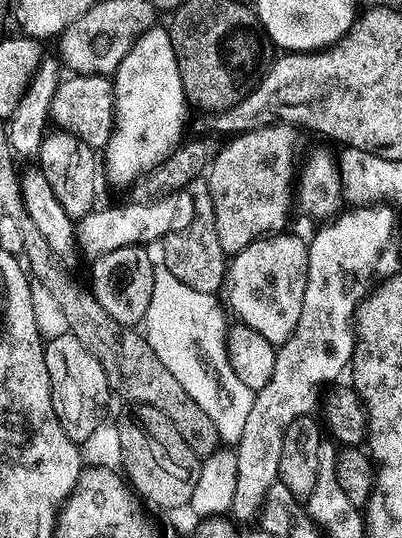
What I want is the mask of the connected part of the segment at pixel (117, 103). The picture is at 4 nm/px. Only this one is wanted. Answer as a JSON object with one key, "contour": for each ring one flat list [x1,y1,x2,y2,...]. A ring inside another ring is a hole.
{"contour":[[153,27,139,37,130,47,130,51,116,68,112,82,112,108,114,120,112,134,102,150,102,173,108,176,112,185,132,185,148,176,169,157,181,144,184,133,184,120,188,117,190,106,184,95,182,79,178,75,178,59,174,55,172,40,167,28]]}

